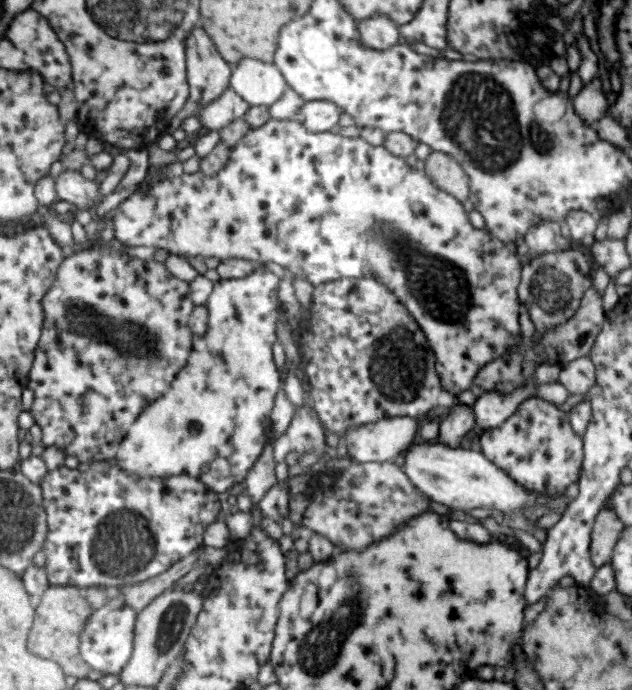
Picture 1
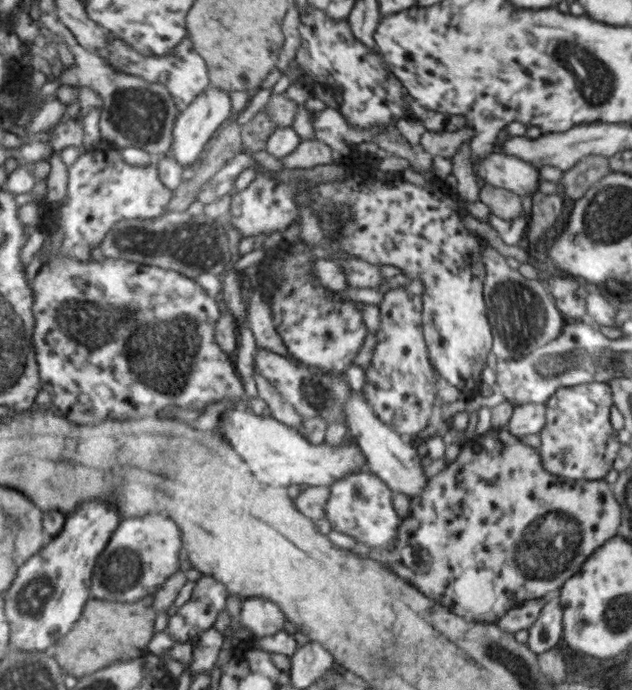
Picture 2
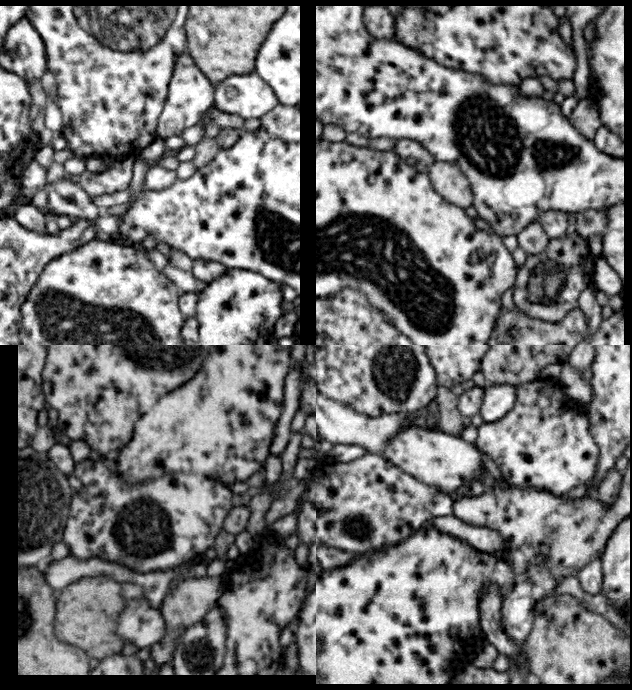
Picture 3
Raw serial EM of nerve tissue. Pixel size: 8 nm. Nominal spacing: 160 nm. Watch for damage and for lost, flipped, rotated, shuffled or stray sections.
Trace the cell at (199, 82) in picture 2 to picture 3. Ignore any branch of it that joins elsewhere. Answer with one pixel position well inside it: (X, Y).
(114, 41)

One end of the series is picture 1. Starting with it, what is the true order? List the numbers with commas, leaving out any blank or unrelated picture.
1, 3, 2

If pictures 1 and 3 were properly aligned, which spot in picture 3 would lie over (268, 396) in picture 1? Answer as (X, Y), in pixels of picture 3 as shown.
(286, 380)

